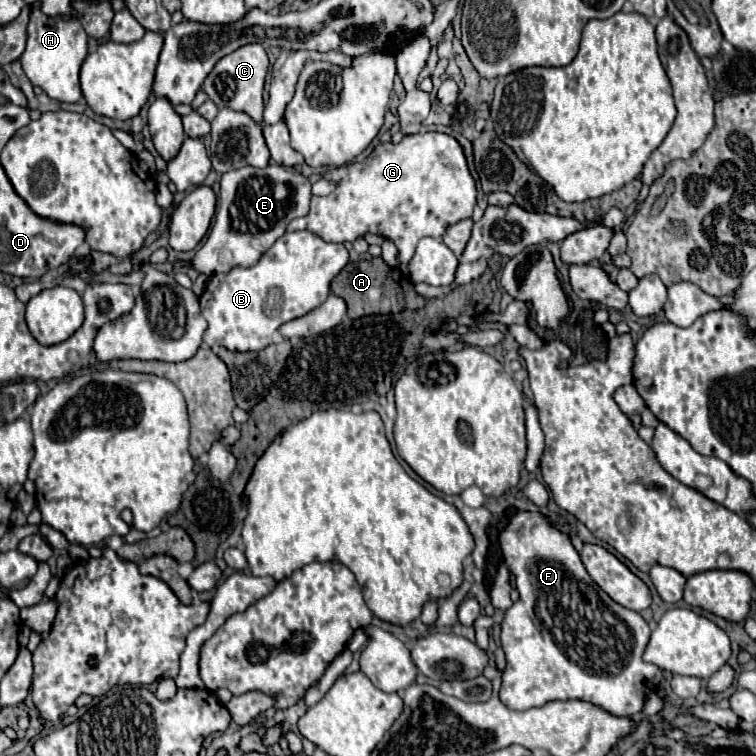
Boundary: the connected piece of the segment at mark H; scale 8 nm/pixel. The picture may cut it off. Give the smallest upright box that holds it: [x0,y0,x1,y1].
[20,2,88,102]

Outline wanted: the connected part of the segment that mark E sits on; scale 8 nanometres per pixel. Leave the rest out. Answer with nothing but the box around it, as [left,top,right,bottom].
[192,164,310,274]

